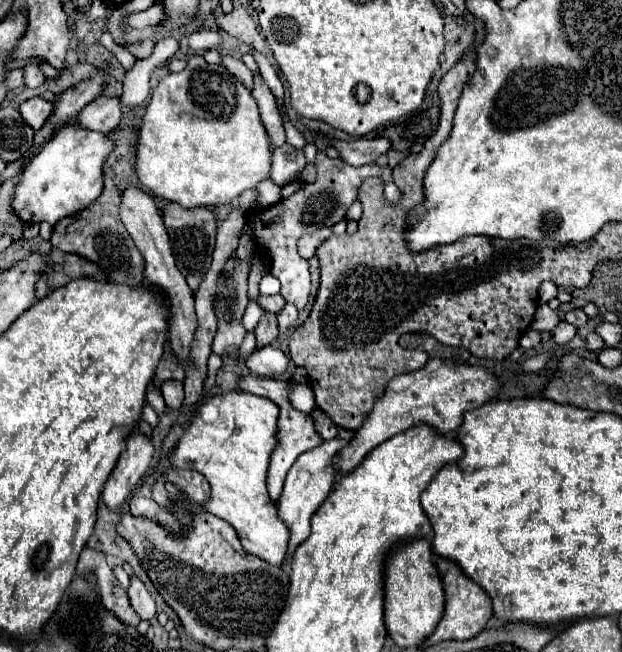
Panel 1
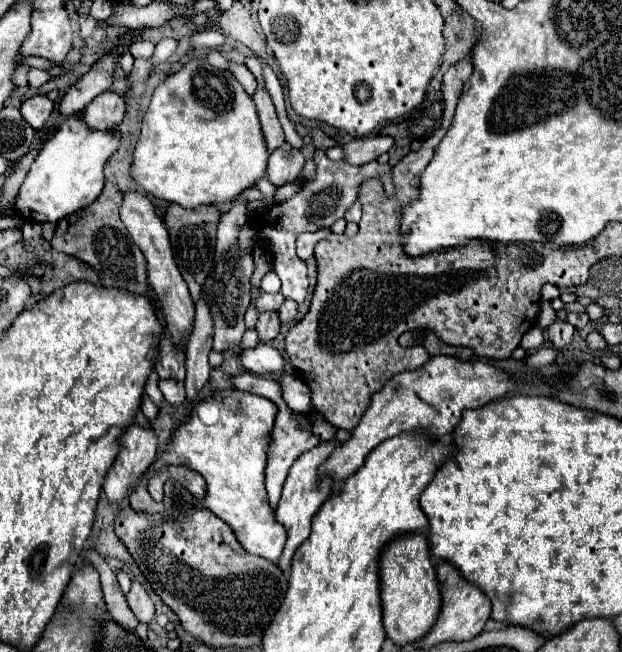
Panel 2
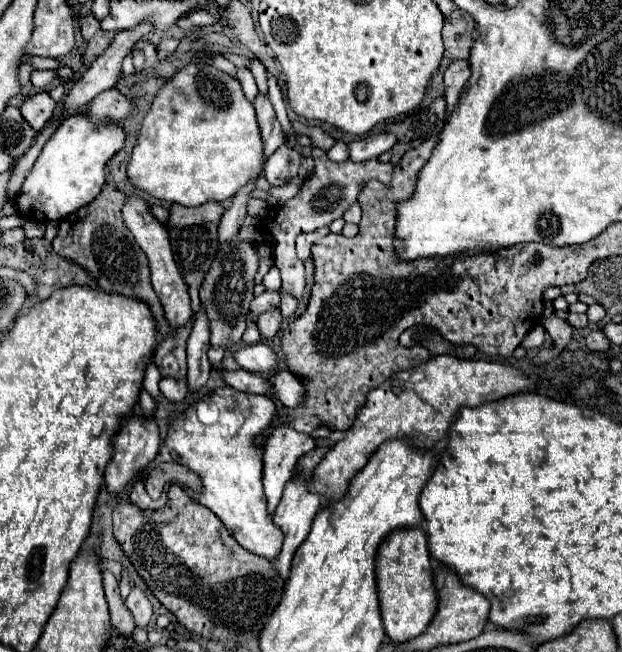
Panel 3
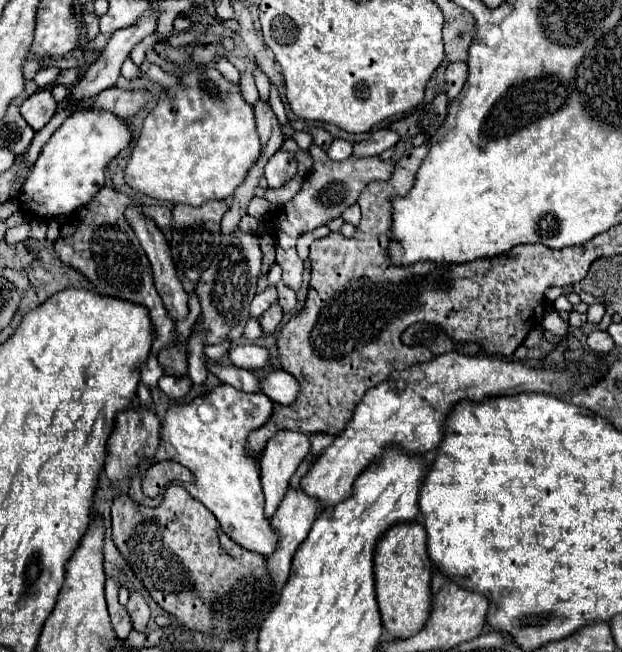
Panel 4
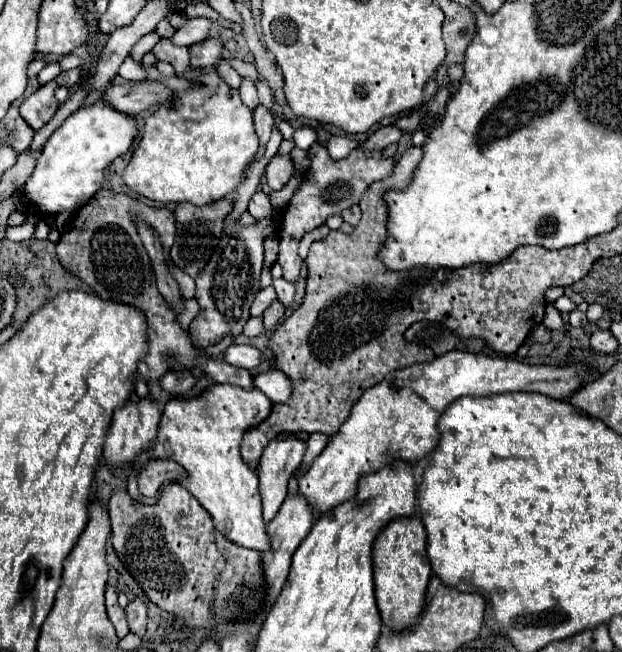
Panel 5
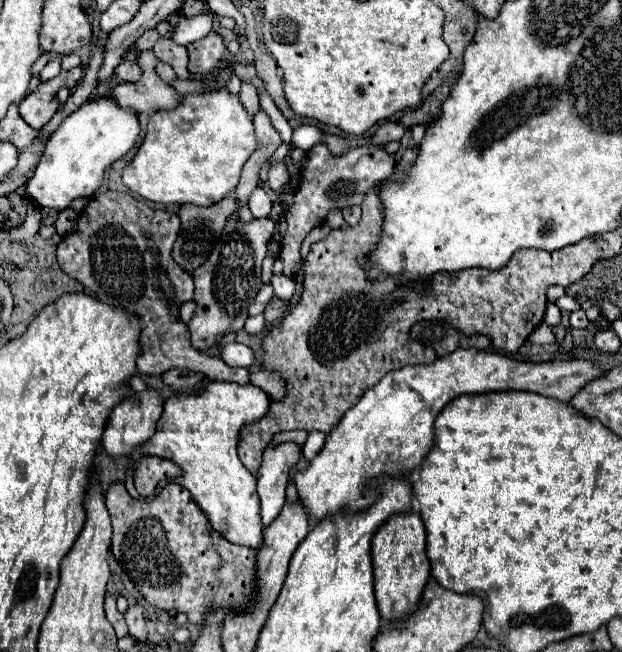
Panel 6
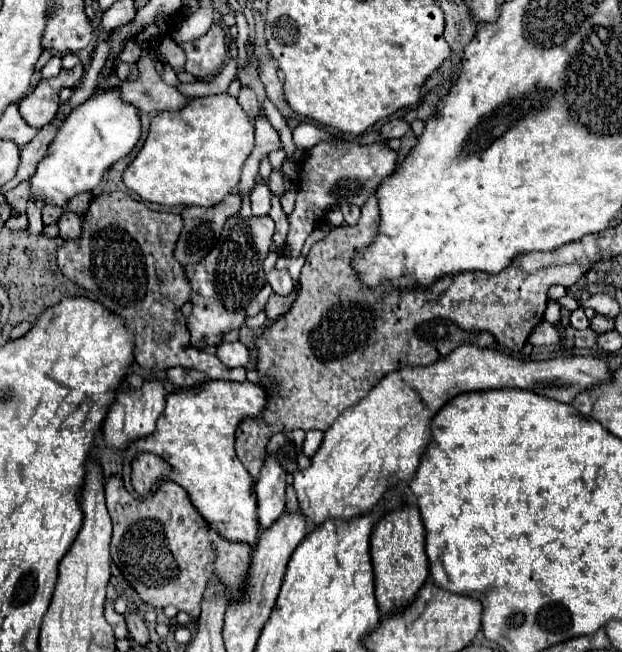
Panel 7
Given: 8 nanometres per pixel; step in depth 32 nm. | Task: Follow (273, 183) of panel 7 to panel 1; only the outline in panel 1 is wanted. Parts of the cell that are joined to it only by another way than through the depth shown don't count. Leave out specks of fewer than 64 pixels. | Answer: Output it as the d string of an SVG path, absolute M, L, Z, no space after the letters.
M284 144L284 146L278 146L272 154L272 176L270 180L280 184L280 186L286 186L294 180L298 180L298 174L304 170L306 166L306 158L304 158L304 152L290 146L290 144Z

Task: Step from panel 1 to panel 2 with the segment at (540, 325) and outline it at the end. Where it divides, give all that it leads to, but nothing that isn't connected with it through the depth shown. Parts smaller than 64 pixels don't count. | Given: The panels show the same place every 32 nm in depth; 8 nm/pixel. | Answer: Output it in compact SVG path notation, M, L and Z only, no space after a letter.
M542 302L542 304L540 304L538 318L536 318L536 328L540 328L540 330L548 330L550 324L554 324L554 320L556 320L556 312L554 312L554 308L550 306L550 302Z

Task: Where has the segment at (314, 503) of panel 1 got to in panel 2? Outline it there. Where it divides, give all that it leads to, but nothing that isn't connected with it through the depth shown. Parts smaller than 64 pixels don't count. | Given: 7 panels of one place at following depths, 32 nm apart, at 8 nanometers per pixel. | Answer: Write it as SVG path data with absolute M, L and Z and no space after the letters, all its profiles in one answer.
M340 440L320 442L316 448L304 452L304 454L294 462L294 466L290 468L290 474L288 474L286 484L284 484L284 490L282 490L280 506L276 508L276 520L288 530L288 540L286 540L286 546L284 546L284 556L282 556L280 564L278 564L284 572L288 572L288 566L290 566L290 560L292 560L294 550L310 536L310 520L312 520L312 516L318 512L318 508L324 504L324 500L326 500L326 498L330 496L330 492L332 492L332 480L330 480L330 476L326 476L326 474L320 472L320 466L330 458L330 454L332 454L340 444L342 444Z

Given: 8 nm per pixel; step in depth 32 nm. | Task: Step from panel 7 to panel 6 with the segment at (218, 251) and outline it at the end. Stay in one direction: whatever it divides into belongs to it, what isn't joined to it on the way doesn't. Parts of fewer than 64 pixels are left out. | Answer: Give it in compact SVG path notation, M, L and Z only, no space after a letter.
M230 218L224 226L224 236L218 246L194 272L194 302L198 304L194 318L188 324L192 334L192 346L198 350L214 348L228 332L240 332L248 318L248 306L262 288L260 272L266 258L266 244L274 234L274 222L270 218L252 220L244 224L240 218Z

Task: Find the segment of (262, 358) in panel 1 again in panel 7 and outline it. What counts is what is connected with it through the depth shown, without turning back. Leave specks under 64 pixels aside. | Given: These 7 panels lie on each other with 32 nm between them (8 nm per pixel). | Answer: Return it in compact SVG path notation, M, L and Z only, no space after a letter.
M222 342L218 344L218 352L216 356L230 368L236 368L236 366L248 366L250 362L250 350L240 344L240 342Z

